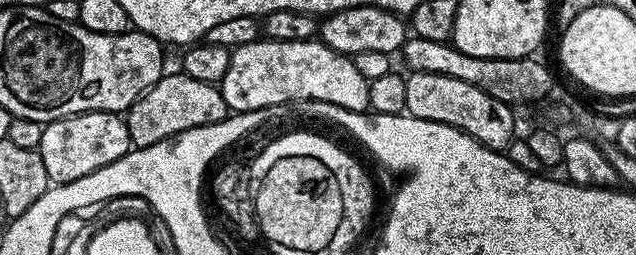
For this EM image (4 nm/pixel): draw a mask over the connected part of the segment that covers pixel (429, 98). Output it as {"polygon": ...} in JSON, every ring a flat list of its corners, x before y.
{"polygon":[[432,72,407,73,405,79,408,88,406,114,409,117,438,122,443,128,463,130,477,145,499,152,505,151,516,138,515,111,508,104,488,96,488,92,480,92,480,88,464,84,464,80,452,80,452,76,440,76]]}

